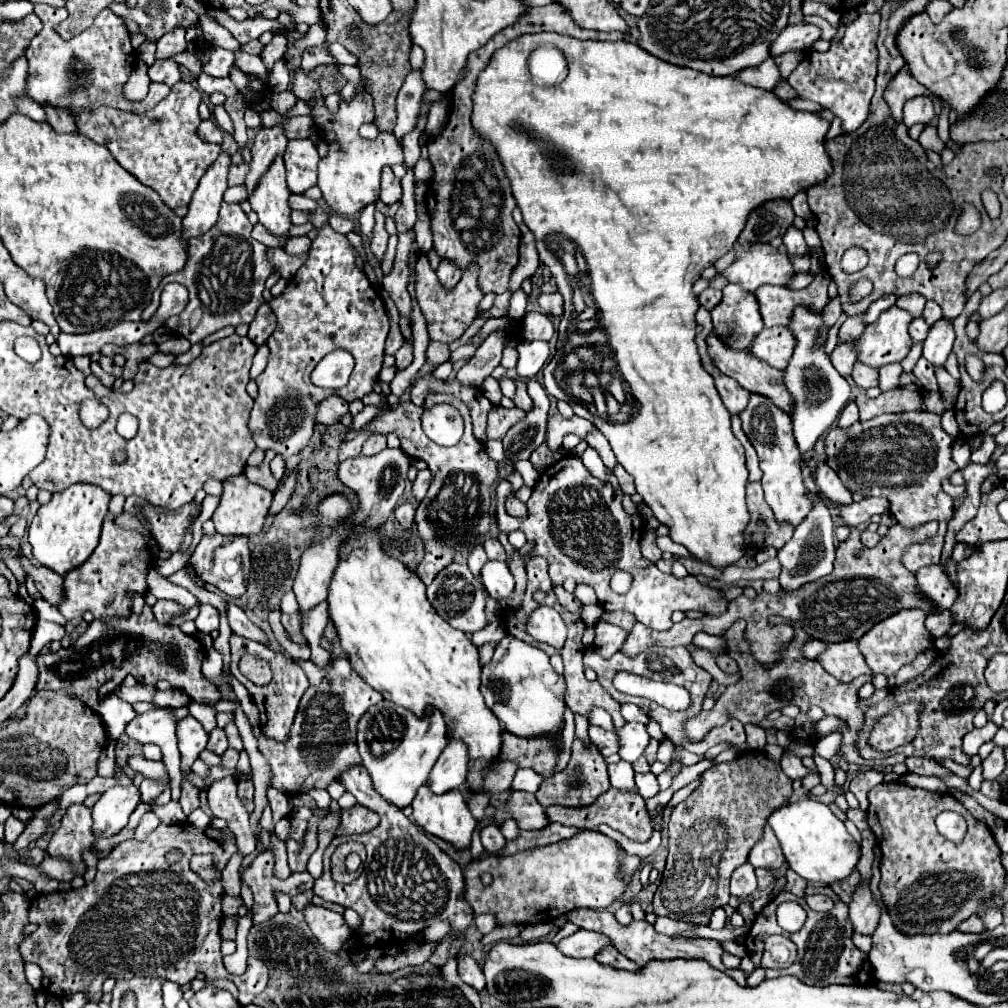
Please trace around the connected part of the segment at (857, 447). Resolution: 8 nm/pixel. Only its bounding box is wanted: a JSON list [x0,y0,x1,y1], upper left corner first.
[824,410,956,572]

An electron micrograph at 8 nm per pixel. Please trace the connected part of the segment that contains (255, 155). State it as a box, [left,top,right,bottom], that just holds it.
[246,124,288,192]

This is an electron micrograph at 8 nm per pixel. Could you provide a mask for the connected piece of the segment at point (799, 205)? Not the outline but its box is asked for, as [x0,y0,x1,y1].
[790,192,812,220]

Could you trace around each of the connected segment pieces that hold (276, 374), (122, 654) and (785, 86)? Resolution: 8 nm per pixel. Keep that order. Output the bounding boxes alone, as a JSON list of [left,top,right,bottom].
[[250,194,390,458],[36,608,222,710],[774,80,798,100]]

